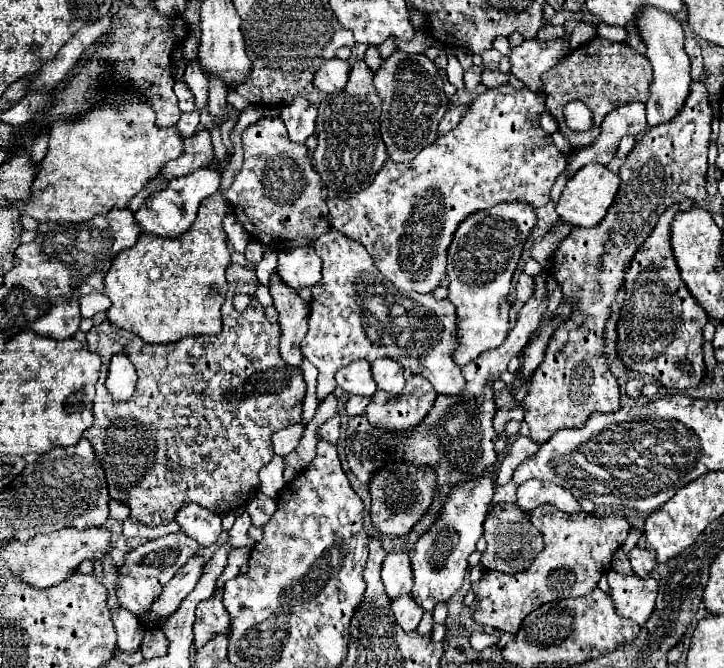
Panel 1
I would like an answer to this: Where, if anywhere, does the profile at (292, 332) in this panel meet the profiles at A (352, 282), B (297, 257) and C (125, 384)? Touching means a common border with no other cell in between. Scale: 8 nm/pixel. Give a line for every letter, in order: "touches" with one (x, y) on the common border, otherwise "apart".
A: touches (306, 333)
B: touches (283, 282)
C: apart

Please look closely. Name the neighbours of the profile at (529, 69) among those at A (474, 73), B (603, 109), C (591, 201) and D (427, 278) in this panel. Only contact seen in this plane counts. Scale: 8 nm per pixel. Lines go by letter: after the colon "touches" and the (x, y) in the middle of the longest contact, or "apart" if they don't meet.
A: apart
B: touches (547, 71)
C: apart
D: touches (535, 91)

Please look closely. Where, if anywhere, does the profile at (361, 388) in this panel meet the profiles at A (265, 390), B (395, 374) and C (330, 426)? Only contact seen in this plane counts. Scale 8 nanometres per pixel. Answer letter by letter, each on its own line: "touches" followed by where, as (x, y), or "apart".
A: apart
B: touches (372, 377)
C: apart

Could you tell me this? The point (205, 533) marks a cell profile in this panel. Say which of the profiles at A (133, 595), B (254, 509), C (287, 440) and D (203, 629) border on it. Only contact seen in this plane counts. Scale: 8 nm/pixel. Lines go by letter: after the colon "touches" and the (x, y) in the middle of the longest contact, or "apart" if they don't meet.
A: touches (191, 537)
B: apart
C: apart
D: apart

